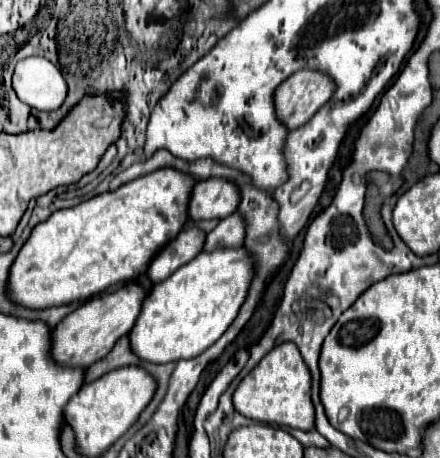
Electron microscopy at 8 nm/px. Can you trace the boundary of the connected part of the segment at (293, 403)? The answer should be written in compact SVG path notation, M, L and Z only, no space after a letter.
M284 342L274 350L270 350L260 360L260 364L238 384L232 400L234 408L246 418L266 424L312 430L314 404L310 398L310 386L312 386L312 376L308 372L308 366L302 362L298 346L294 346L294 342Z

